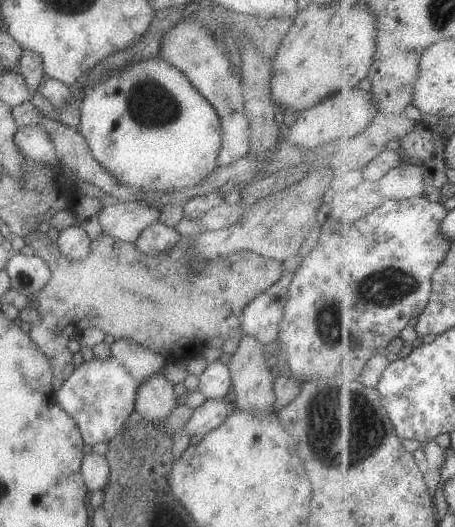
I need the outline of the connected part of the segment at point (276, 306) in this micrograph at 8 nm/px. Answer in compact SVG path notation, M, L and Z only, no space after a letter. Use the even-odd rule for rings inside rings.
M283 272L274 284L246 304L240 314L244 335L256 338L260 344L275 343L292 276L292 273Z

